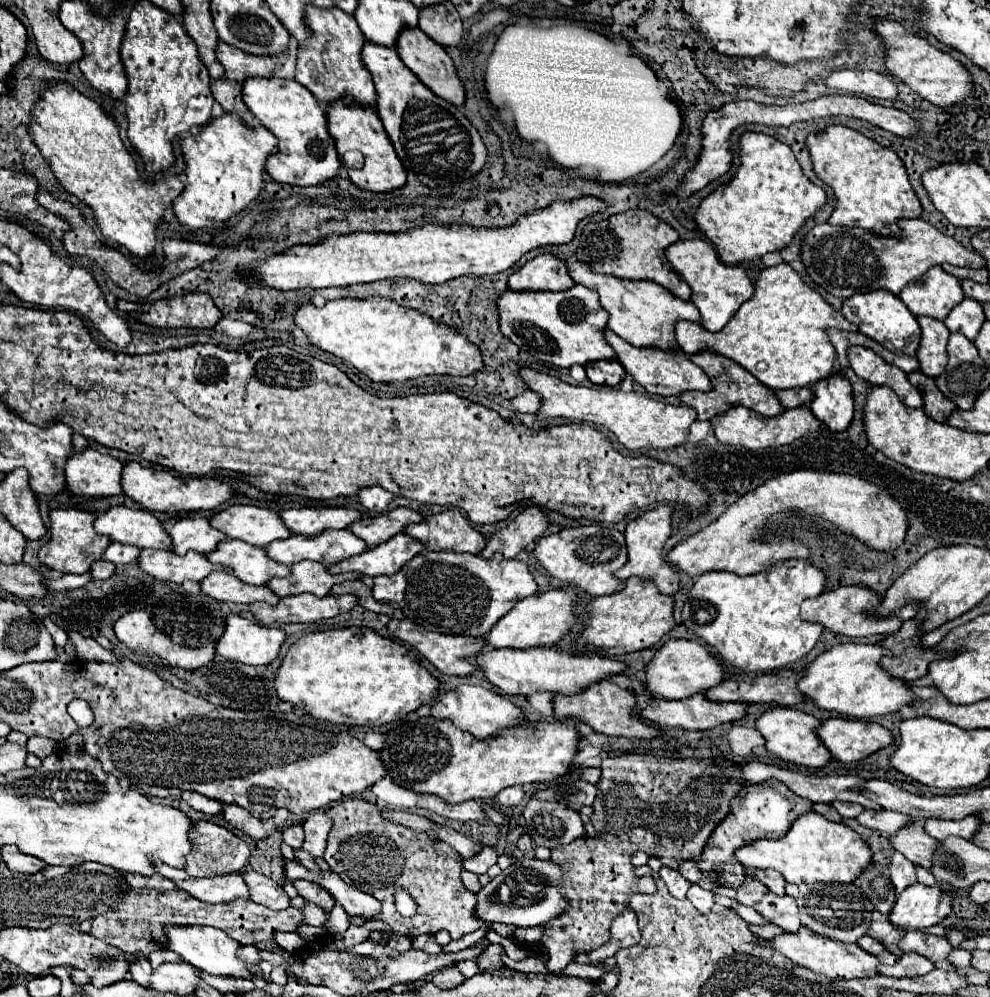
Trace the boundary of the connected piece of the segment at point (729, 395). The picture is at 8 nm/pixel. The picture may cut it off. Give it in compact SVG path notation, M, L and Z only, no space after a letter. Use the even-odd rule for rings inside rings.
M702 351L702 353L694 353L690 357L690 361L696 363L710 377L710 381L714 385L714 389L710 393L686 391L686 393L680 395L680 399L682 399L684 405L690 405L690 407L696 409L700 421L706 421L706 419L712 419L712 417L716 417L720 413L726 413L734 405L744 405L748 409L754 409L754 411L766 415L766 417L778 417L780 413L784 413L782 403L778 401L776 393L772 389L768 389L766 385L758 383L752 373L748 373L744 367L740 367L738 363L734 363L732 359L726 359L726 357L722 357L718 353L712 353L712 351ZM720 407L724 407L724 409L720 409Z

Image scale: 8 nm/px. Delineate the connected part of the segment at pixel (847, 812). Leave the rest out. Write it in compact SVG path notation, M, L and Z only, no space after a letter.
M834 801L832 803L834 807L836 807L836 811L842 815L842 817L856 817L858 813L862 813L864 811L864 807L862 805L858 805L858 803L846 803L846 801Z

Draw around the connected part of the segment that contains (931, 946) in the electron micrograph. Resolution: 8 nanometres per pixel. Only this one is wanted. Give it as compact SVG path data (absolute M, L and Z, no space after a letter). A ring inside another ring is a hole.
M908 931L898 947L902 951L914 951L914 953L920 953L924 957L928 957L930 961L936 963L936 967L940 969L954 969L954 965L948 961L948 955L952 951L952 945L948 943L946 937L938 937L938 935L926 935L926 933L920 933L920 931Z

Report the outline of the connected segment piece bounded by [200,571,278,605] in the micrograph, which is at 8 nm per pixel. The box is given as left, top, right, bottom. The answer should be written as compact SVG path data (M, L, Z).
M214 571L208 577L200 581L200 591L208 597L214 597L216 601L226 603L254 603L254 601L266 601L274 605L278 597L264 585L246 585L244 581L236 579L234 575L226 571Z

